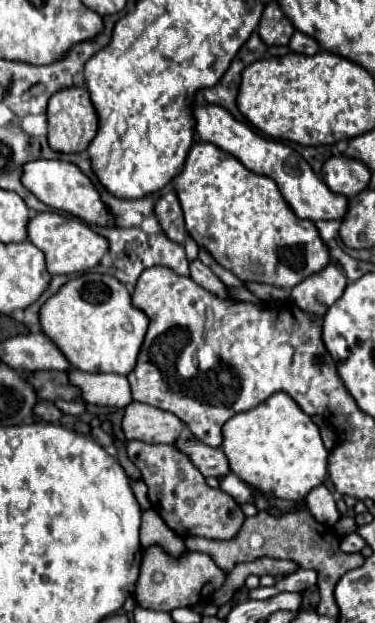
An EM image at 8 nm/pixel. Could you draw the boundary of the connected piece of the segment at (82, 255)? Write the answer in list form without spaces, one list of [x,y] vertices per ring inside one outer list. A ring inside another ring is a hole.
[[[41,212],[35,214],[29,220],[27,226],[29,240],[45,252],[47,258],[47,270],[49,274],[81,274],[87,272],[89,268],[95,268],[103,254],[109,250],[109,240],[93,232],[83,220],[73,218],[73,216],[59,216],[55,212]]]

